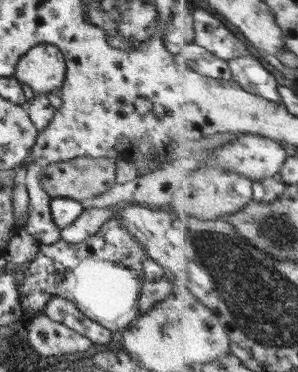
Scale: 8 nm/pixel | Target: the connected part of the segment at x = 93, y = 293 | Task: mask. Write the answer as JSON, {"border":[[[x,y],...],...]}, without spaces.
{"border":[[[117,217],[107,220],[97,233],[79,244],[69,244],[61,239],[50,245],[41,244],[36,256],[27,264],[23,282],[19,283],[19,291],[21,291],[19,301],[23,312],[42,311],[49,300],[63,297],[75,303],[89,319],[118,334],[120,330],[133,323],[140,314],[138,300],[143,290],[143,283],[146,281],[142,263],[147,258],[143,245],[127,231],[125,223]]]}

